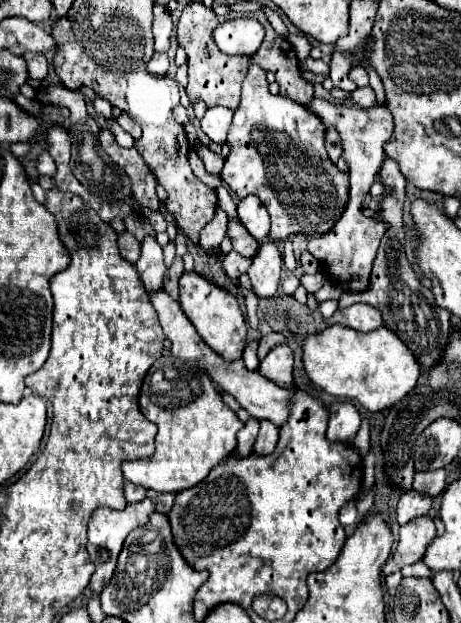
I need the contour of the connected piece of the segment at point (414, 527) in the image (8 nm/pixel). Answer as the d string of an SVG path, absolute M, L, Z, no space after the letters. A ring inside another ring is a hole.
M420 516L404 526L400 526L398 532L398 544L394 554L384 566L384 574L392 574L396 570L402 570L404 566L410 566L414 562L420 562L424 558L424 552L428 544L436 536L436 526L430 516Z

